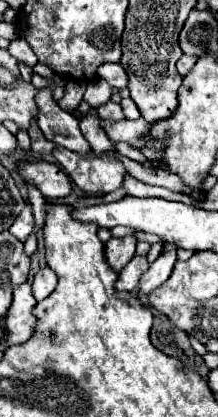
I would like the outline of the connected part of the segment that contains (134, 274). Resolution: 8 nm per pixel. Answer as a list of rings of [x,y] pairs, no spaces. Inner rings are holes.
[[[136,254],[136,256],[122,268],[122,272],[120,272],[118,280],[116,280],[116,288],[118,288],[118,290],[128,290],[128,292],[136,290],[136,286],[138,286],[138,282],[140,282],[140,276],[142,276],[142,272],[144,272],[146,268],[148,268],[146,256]]]

